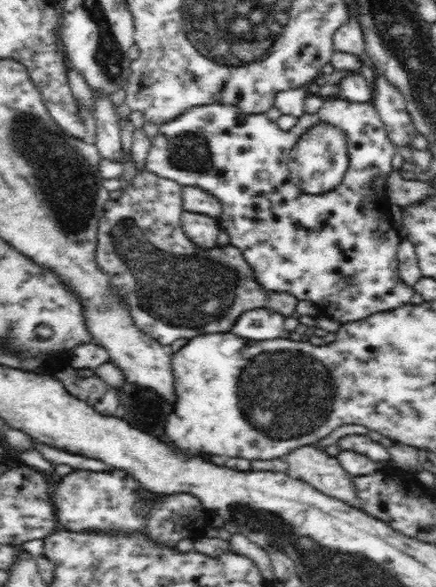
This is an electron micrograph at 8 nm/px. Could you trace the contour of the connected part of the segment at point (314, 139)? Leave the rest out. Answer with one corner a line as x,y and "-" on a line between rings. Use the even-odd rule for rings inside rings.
318,123
294,145
289,153
290,179
304,193
320,195
341,184
349,168
348,138
329,123

